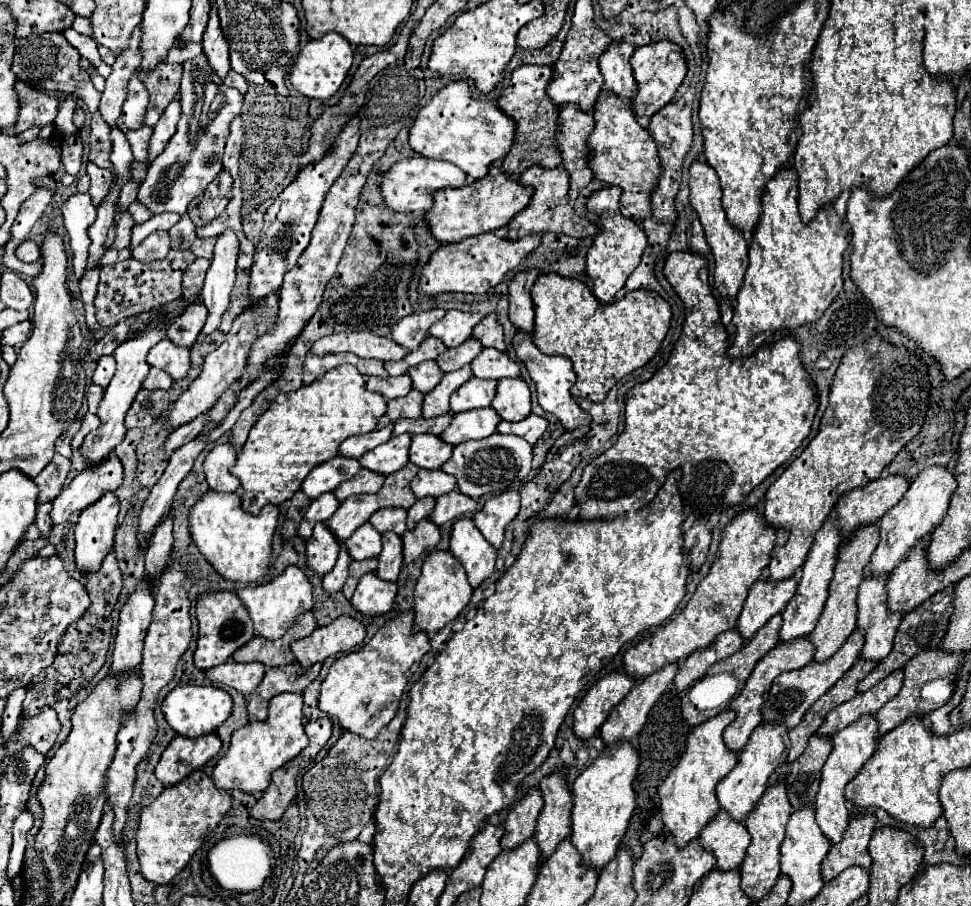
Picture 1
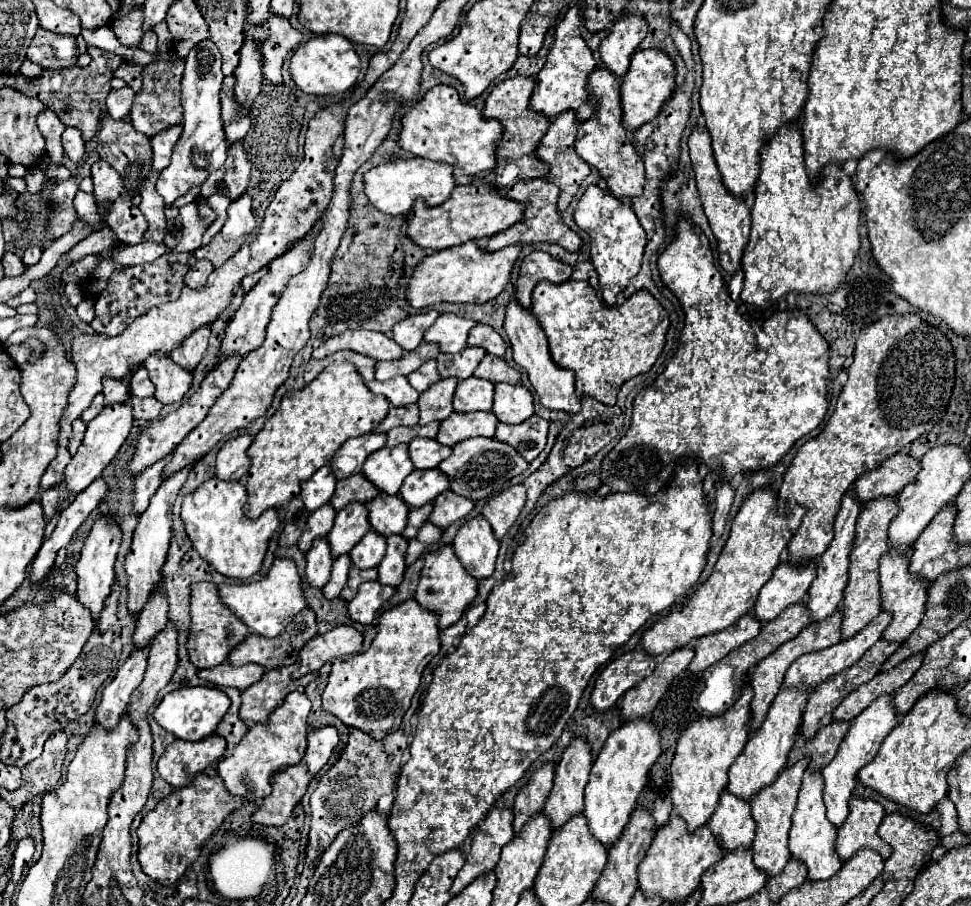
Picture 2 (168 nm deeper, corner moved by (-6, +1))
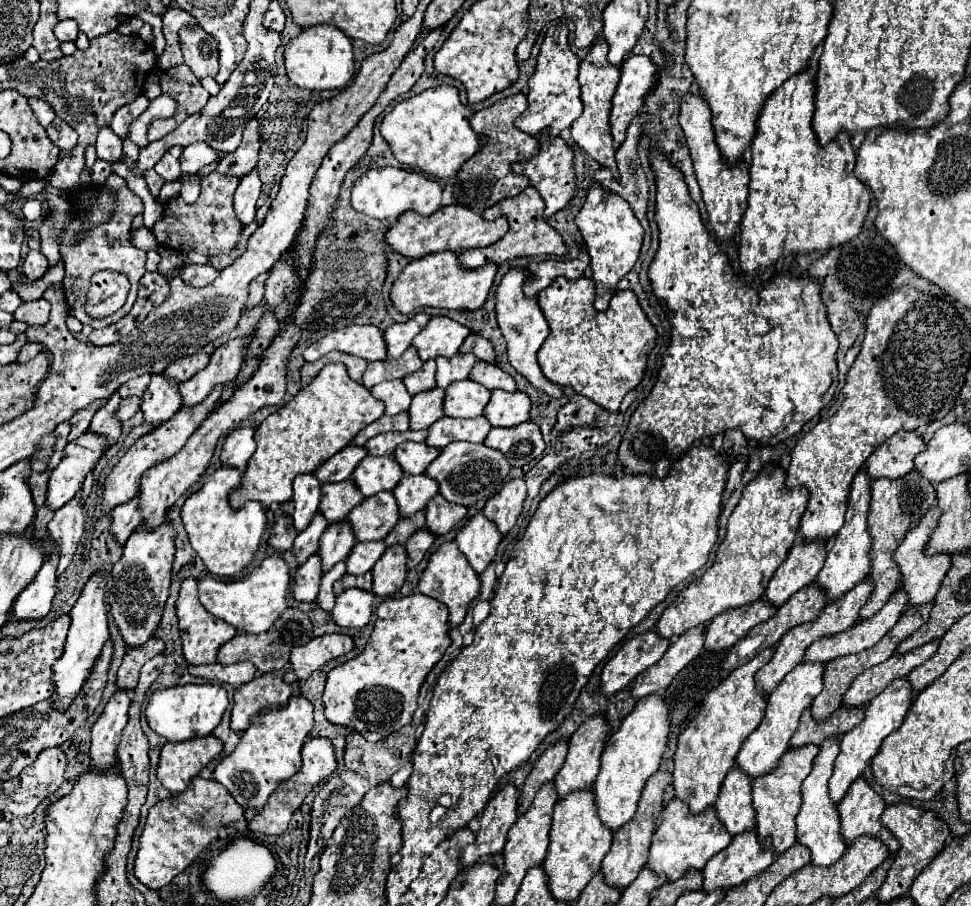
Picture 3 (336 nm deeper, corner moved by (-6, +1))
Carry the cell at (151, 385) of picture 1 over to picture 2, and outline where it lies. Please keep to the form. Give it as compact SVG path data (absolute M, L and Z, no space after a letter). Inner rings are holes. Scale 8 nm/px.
M139 367L127 381L129 393L133 397L151 397L155 393L155 385L151 383L151 379L147 377L147 369Z

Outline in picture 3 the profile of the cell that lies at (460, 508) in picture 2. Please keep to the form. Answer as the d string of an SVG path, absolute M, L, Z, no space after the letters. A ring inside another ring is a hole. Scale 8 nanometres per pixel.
M437 495L429 501L425 513L427 513L427 529L435 535L445 535L467 515L467 507L449 503L443 495Z

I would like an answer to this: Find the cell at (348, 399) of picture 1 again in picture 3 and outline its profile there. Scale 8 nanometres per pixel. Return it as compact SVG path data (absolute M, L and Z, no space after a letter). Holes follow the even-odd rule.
M343 363L325 365L309 385L257 427L257 451L247 463L247 471L237 489L241 505L245 499L255 499L263 507L289 501L293 497L293 479L299 473L313 473L383 413L385 405L375 399L367 387L353 381Z

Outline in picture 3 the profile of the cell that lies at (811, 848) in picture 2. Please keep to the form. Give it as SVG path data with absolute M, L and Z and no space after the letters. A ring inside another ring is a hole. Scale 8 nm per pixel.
M827 739L821 745L821 751L813 761L813 769L805 777L803 789L801 789L803 803L801 803L801 809L797 813L797 843L805 845L811 851L811 863L817 865L817 867L827 867L827 865L837 863L841 859L841 855L845 853L845 849L847 849L847 845L843 843L841 831L839 831L841 823L839 823L837 805L827 795L827 781L833 773L833 761L835 761L837 753L839 753L839 741L837 739Z

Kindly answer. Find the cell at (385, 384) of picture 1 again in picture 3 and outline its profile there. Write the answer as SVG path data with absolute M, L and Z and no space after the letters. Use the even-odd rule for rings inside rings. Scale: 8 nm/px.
M383 381L371 389L373 397L385 403L385 415L397 415L401 411L407 411L411 407L411 395L405 389L403 381Z

